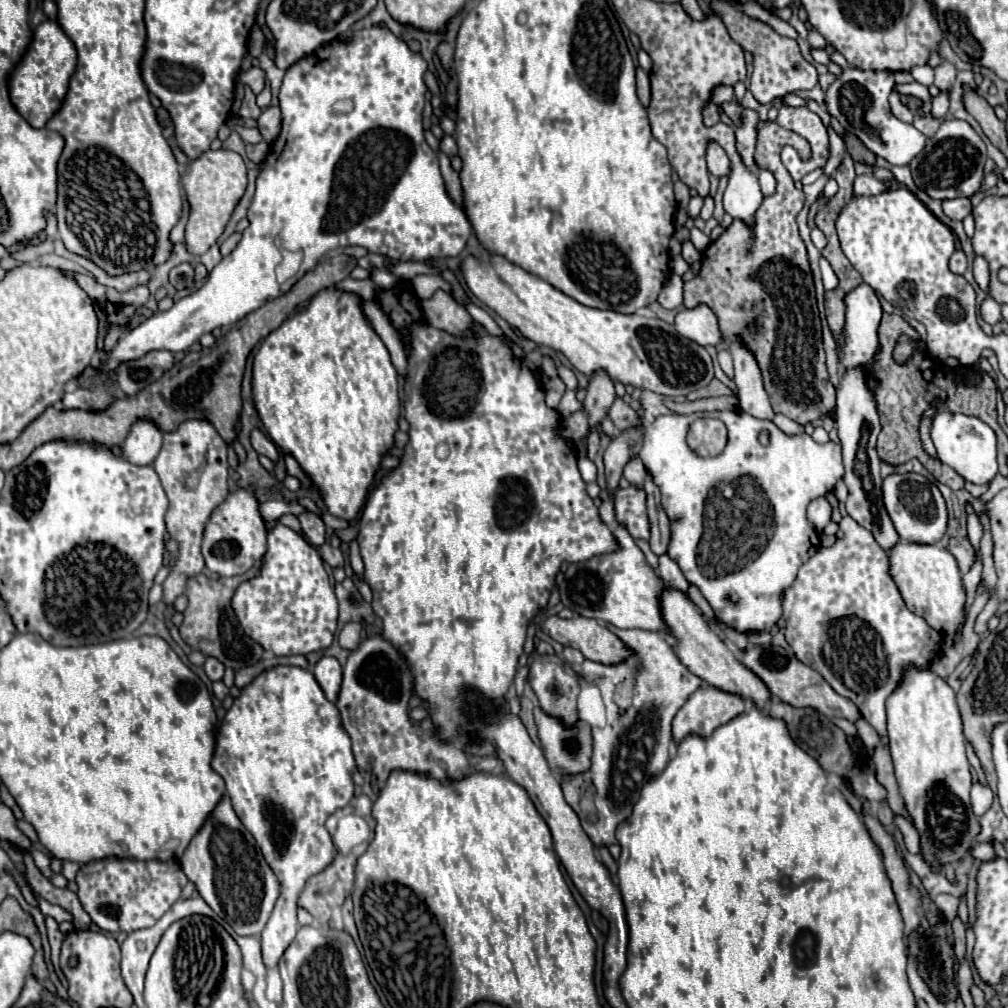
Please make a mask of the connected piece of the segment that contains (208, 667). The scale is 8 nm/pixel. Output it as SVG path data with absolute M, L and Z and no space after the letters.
M208 656L208 658L206 658L204 670L206 670L206 674L208 674L208 678L210 678L212 682L222 680L222 676L224 676L224 664L222 664L220 660L212 658L212 656Z

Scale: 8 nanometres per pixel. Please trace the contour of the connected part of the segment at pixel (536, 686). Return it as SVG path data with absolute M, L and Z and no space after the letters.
M536 656L528 684L546 714L560 716L564 724L574 724L578 718L576 696L580 692L580 678L572 668L562 668L562 664L558 656Z

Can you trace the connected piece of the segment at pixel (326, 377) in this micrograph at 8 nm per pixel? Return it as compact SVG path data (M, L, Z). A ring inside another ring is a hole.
M336 288L320 290L304 312L286 318L282 326L264 340L254 358L252 384L258 416L274 444L282 454L292 456L300 464L332 516L348 522L356 520L376 480L382 458L394 446L400 418L398 374L386 346L368 326L360 298Z

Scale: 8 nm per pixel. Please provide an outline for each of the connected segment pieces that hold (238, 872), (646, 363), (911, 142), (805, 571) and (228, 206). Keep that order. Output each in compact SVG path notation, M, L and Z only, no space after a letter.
M226 794L186 848L180 858L180 868L196 886L202 900L214 910L214 914L226 920L236 934L258 936L262 932L272 916L280 894L280 884L264 860L254 836L240 826L240 818L236 816Z
M468 256L462 270L466 288L478 300L496 310L528 340L564 354L588 380L596 372L606 372L612 382L674 398L704 388L714 378L712 358L706 348L680 336L672 324L660 318L588 308L502 256L490 256L488 262Z
M844 68L842 76L836 78L828 90L824 92L824 104L850 134L856 134L876 156L884 158L890 164L904 166L910 164L910 160L920 154L920 150L926 146L926 136L918 132L912 124L900 122L888 106L888 94L894 86L894 74L892 72L866 72L856 68Z
M850 516L842 518L840 530L844 536L838 538L834 546L820 548L800 568L794 584L786 588L786 598L782 602L786 642L794 650L796 658L822 674L836 694L852 700L878 734L886 734L886 698L900 686L906 666L912 664L918 670L926 670L932 664L942 650L942 634L906 608L888 574L886 550L874 540L872 532L862 528Z
M208 150L196 162L190 162L186 178L182 178L186 196L190 200L190 220L186 226L186 248L192 254L204 254L216 240L222 236L226 224L232 218L234 208L238 206L244 190L248 186L246 164L240 154L230 150Z

